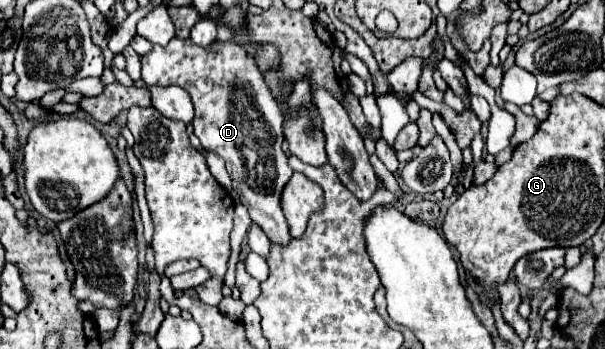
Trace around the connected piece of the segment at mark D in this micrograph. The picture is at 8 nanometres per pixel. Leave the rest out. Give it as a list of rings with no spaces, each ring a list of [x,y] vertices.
[[[172,39],[166,47],[154,45],[150,53],[142,59],[142,81],[146,85],[154,83],[172,83],[188,91],[194,103],[194,135],[200,139],[202,149],[216,153],[224,159],[226,171],[232,179],[232,189],[238,195],[238,201],[248,209],[250,219],[262,227],[270,241],[278,245],[286,245],[290,241],[288,223],[280,209],[280,193],[282,185],[292,177],[292,169],[288,165],[288,157],[282,151],[282,111],[272,97],[262,73],[258,71],[254,59],[246,53],[246,49],[234,41],[214,41],[208,47],[198,47],[190,39]]]

